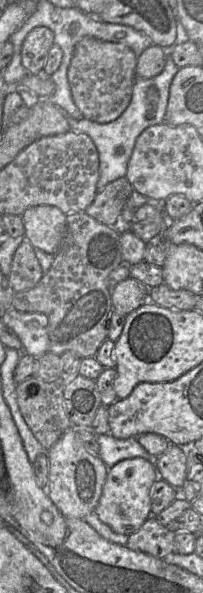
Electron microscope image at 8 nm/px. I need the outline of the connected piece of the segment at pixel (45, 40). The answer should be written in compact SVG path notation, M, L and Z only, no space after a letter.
M37 26L27 34L21 48L21 61L29 73L37 74L43 71L53 44L54 33L46 26Z

